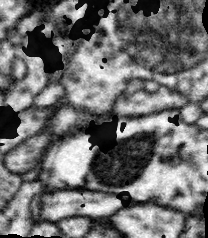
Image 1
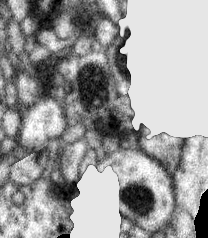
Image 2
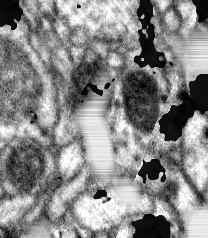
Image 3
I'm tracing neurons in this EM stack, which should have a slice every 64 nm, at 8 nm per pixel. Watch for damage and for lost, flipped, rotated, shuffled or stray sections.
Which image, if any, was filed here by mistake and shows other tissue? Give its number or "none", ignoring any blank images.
1

